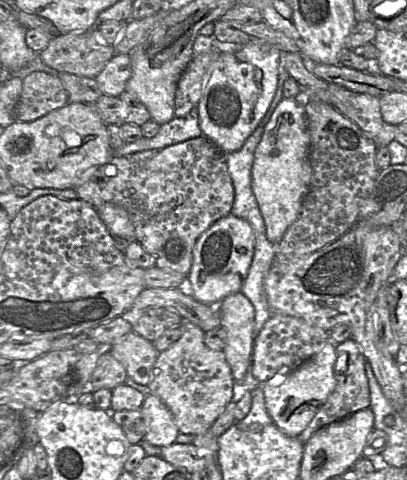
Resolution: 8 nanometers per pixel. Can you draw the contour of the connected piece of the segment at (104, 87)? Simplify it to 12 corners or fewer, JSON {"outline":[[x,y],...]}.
{"outline":[[115,54],[95,80],[119,96],[132,75],[130,55]]}

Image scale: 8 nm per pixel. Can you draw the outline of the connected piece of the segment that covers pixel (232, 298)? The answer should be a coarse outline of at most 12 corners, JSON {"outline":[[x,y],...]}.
{"outline":[[240,292],[218,304],[235,382],[250,371],[255,309]]}

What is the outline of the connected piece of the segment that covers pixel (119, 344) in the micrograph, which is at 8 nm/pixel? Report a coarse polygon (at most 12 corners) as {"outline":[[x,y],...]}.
{"outline":[[132,330],[110,352],[127,377],[148,386],[160,354]]}

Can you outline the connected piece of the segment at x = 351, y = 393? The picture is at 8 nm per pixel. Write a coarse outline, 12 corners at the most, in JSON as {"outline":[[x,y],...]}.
{"outline":[[350,338],[335,345],[336,386],[299,436],[370,407],[361,348]]}

